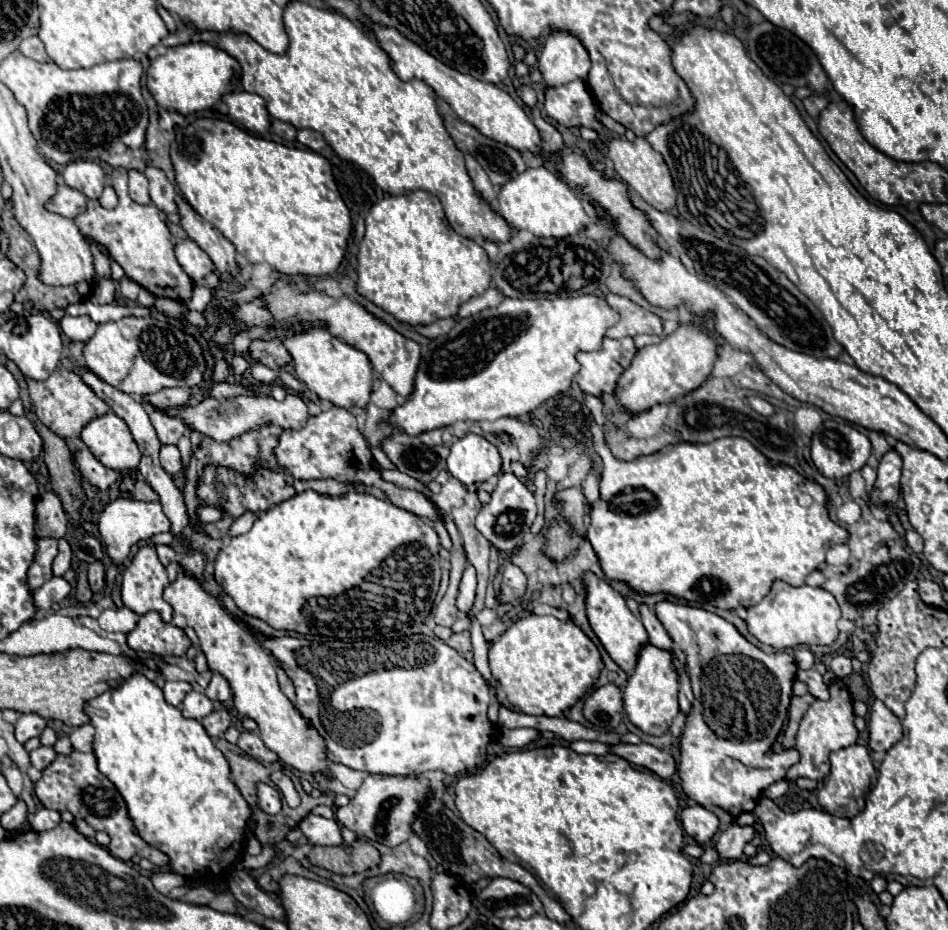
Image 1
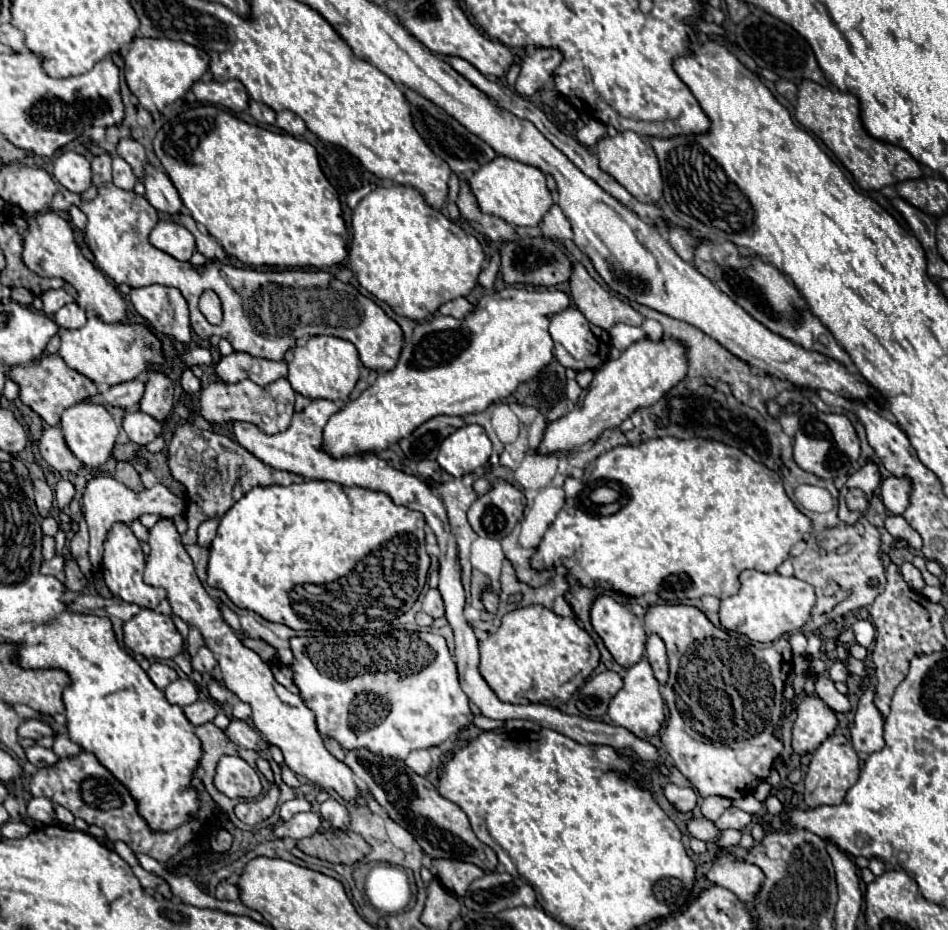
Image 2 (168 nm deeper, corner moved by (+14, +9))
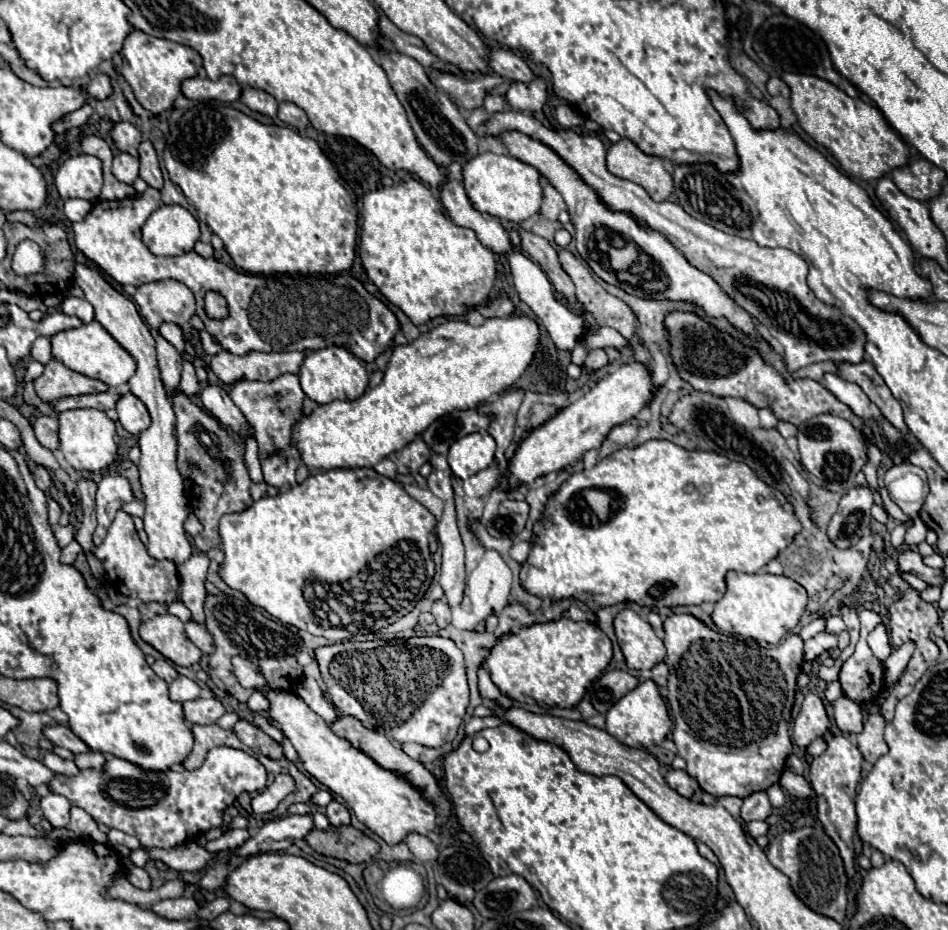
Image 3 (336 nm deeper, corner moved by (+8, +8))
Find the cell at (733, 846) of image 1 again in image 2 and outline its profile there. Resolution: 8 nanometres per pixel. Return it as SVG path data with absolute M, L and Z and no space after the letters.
M730 806L728 810L724 810L724 814L716 820L716 826L720 830L728 830L728 828L736 828L736 830L748 830L752 824L752 814L738 810L734 806Z

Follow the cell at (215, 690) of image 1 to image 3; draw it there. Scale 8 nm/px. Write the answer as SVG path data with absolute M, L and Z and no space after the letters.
M186 623L186 635L188 639L206 655L210 655L214 651L214 643L212 643L212 637L208 635L208 631L204 627L196 627L196 623Z

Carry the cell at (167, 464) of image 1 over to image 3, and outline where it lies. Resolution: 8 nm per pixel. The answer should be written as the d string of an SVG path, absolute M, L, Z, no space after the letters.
M124 393L120 397L120 407L116 407L116 413L118 413L118 421L122 423L122 427L132 435L140 435L142 431L150 427L148 409L132 393Z

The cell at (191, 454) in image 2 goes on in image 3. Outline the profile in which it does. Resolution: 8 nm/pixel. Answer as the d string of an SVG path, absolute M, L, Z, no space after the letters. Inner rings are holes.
M176 391L176 395L172 397L172 405L176 413L176 431L178 431L178 471L182 477L190 477L194 483L192 485L192 511L204 527L204 531L194 537L194 543L200 551L210 551L214 545L220 543L218 521L222 515L244 511L244 507L250 507L256 499L276 495L278 487L272 487L264 481L254 483L250 479L248 467L244 463L244 445L238 443L232 435L228 435L212 415L196 407L186 395L180 395L180 391ZM200 429L216 437L218 457L212 457L204 449L198 437ZM226 461L230 461L230 465L226 465Z

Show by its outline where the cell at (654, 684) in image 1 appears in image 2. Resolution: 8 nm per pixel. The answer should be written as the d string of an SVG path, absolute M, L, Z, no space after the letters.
M644 658L638 664L634 664L632 668L626 670L624 686L610 700L608 716L610 716L612 724L626 728L628 732L632 732L640 740L648 740L648 738L652 738L652 736L656 736L660 732L660 728L664 724L664 700L660 696L660 684L654 678L652 668Z

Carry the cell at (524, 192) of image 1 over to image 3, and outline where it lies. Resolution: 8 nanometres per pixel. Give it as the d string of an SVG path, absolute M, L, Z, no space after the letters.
M482 153L464 167L462 175L464 175L464 189L472 205L482 213L488 213L492 217L498 217L502 221L512 221L512 223L522 223L540 213L542 173L532 165L526 165L510 155Z

